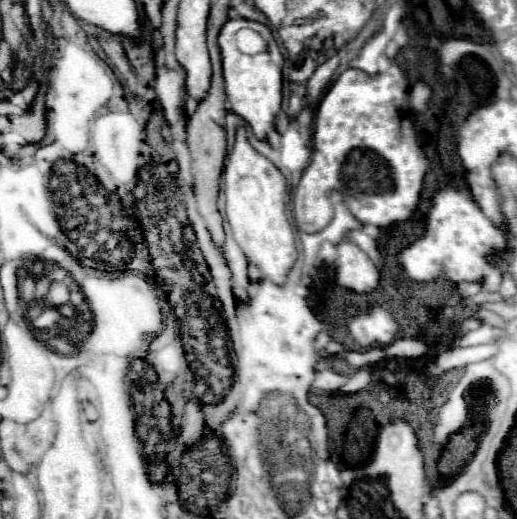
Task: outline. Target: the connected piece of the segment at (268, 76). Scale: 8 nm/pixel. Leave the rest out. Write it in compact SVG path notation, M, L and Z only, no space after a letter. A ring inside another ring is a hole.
M233 18L223 24L223 28L219 32L219 48L221 48L221 58L223 58L223 78L225 78L225 94L227 94L229 108L235 114L239 114L245 122L249 122L249 126L253 128L253 132L259 140L265 140L267 128L273 124L273 120L281 108L283 54L271 36L271 30L265 24L253 22L253 20L243 20L243 18ZM241 28L257 30L263 38L269 40L269 48L255 56L241 54L239 48L235 46L235 34Z

